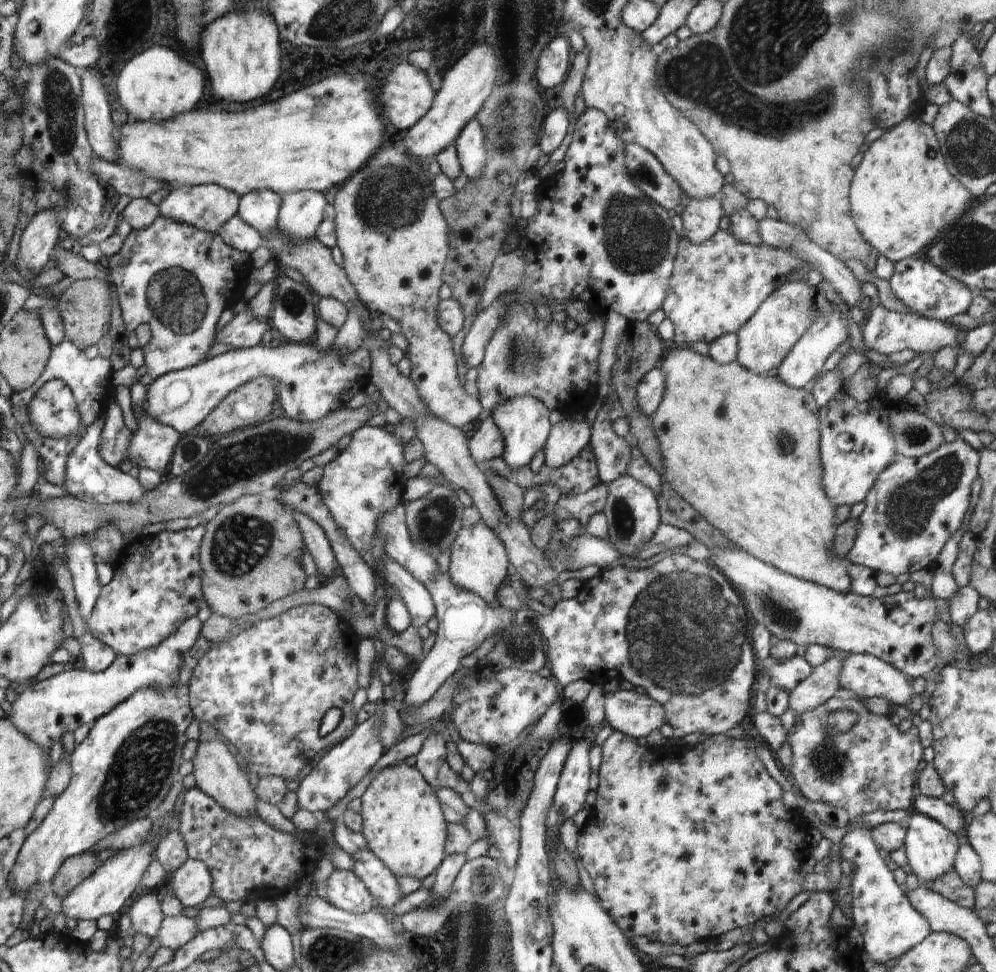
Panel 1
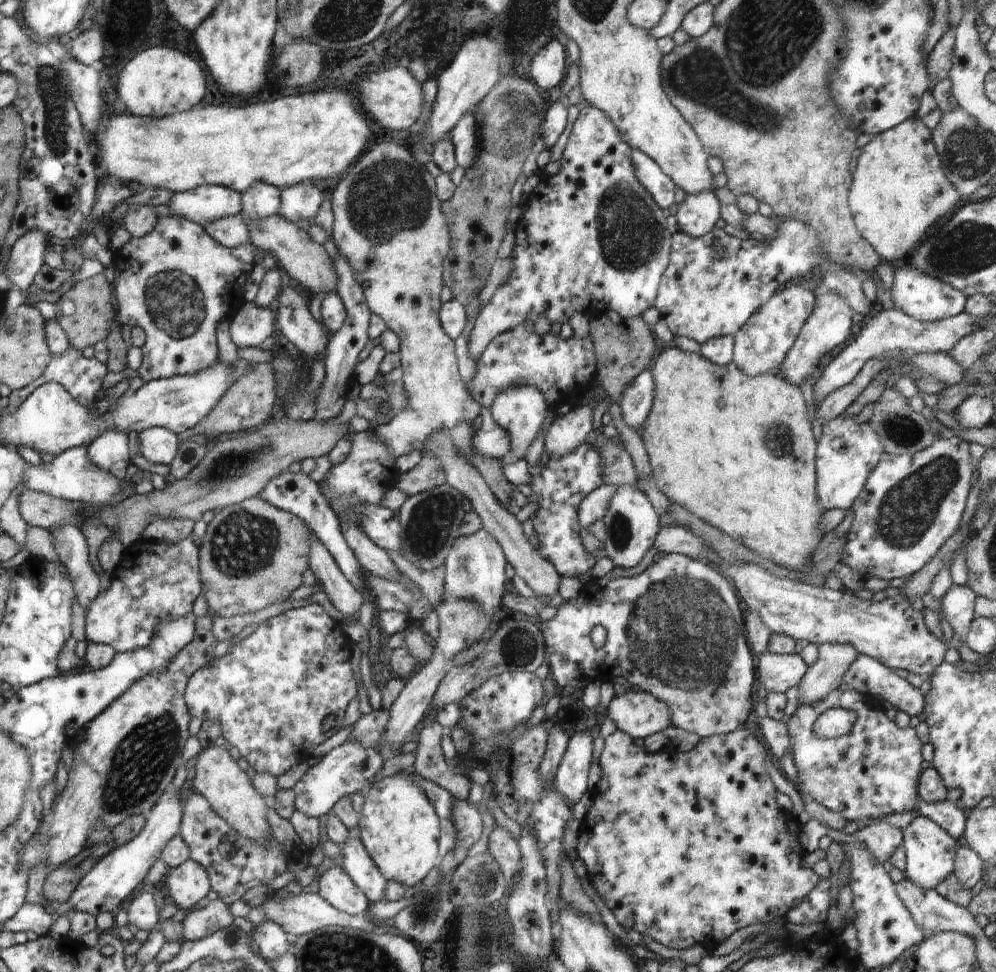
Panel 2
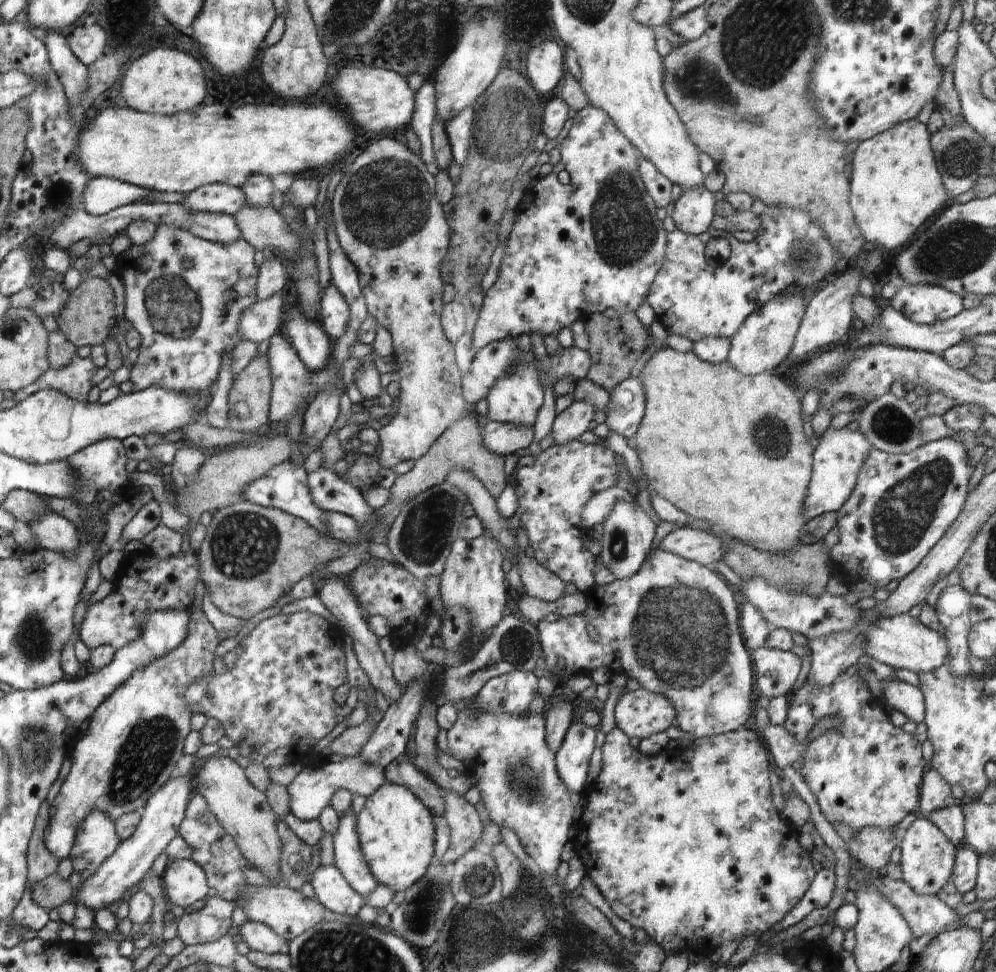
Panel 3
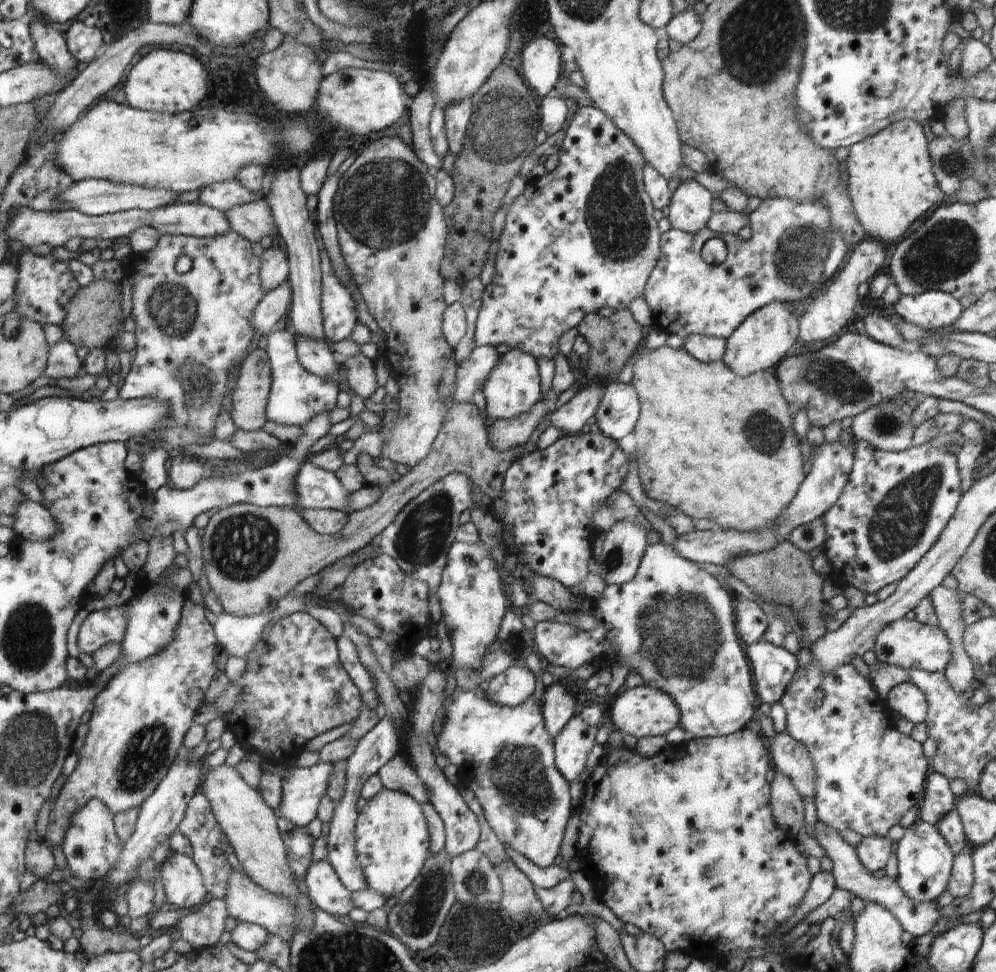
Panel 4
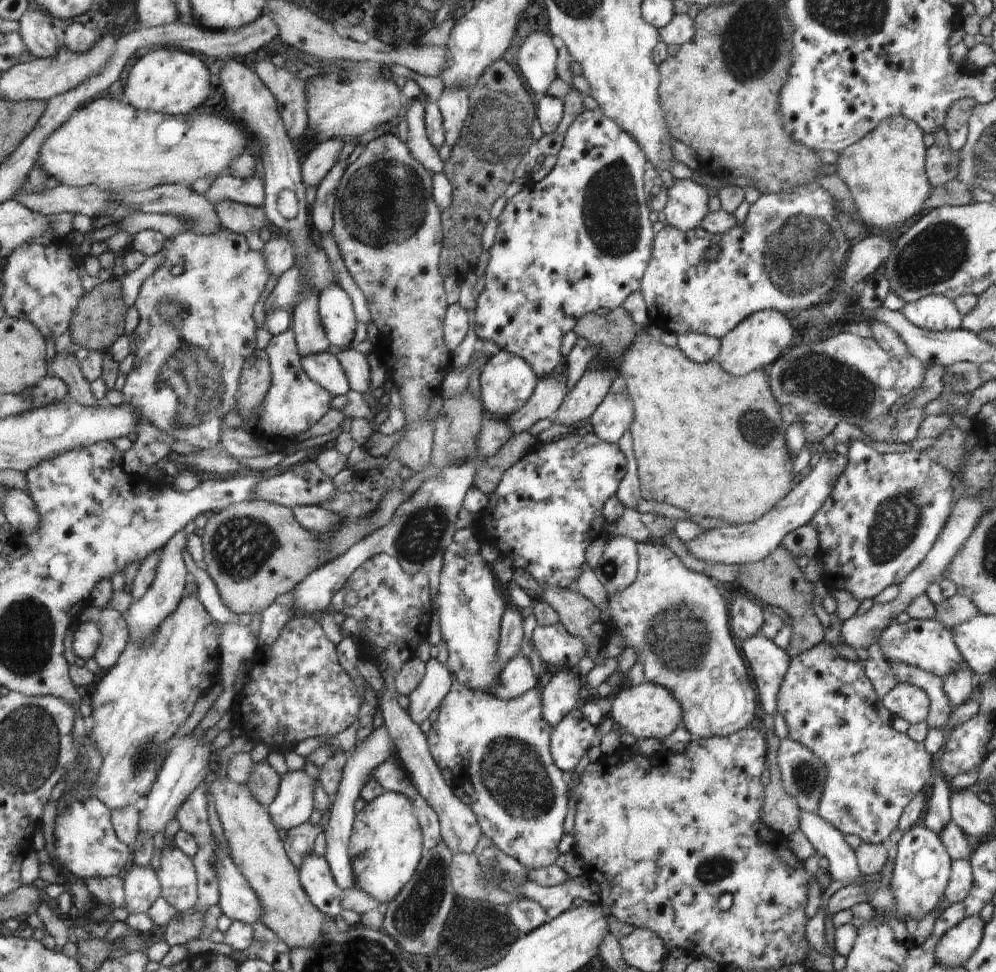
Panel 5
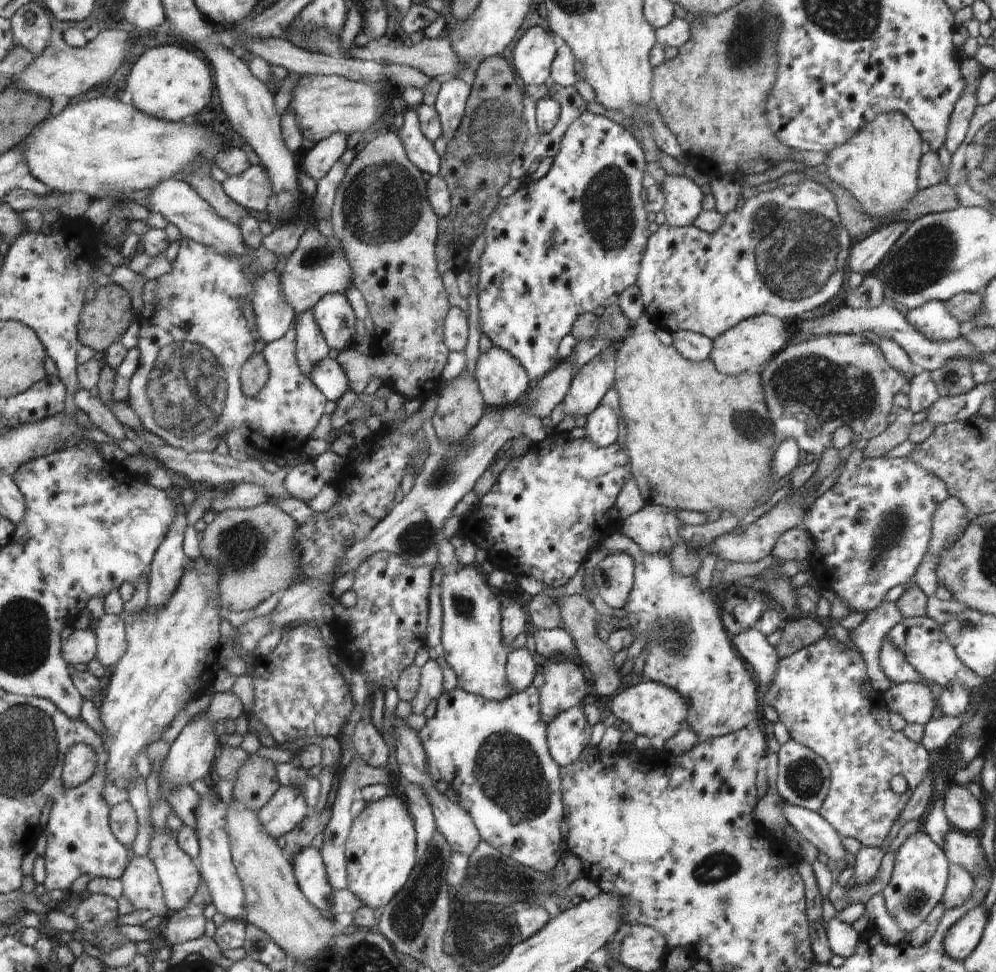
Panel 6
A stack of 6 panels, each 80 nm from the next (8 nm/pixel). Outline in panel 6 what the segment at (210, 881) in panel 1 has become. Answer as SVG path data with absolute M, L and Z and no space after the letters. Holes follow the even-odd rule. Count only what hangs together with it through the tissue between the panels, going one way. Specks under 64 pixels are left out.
M153 830L147 857L153 861L162 882L168 913L188 906L200 886L200 874L172 832Z

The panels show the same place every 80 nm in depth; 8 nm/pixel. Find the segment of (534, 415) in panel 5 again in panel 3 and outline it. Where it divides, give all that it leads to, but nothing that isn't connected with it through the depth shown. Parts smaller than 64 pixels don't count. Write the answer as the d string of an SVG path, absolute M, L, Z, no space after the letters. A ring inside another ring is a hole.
M488 420L481 433L486 450L504 458L517 450L526 449L533 441L532 428L499 421Z

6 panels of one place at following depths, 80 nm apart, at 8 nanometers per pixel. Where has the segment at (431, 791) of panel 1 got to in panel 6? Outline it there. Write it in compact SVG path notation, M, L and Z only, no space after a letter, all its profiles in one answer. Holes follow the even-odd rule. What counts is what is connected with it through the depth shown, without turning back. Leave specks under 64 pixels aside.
M386 796L368 803L354 819L347 840L348 888L362 898L366 907L374 910L386 907L408 882L418 860L418 846L414 820L398 798Z

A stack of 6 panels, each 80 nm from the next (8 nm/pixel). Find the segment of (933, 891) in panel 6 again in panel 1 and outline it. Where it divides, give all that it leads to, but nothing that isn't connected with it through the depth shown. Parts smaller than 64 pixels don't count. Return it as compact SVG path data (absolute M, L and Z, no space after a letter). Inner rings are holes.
M913 812L907 821L907 834L904 845L908 864L912 866L912 872L918 877L920 884L946 874L955 866L955 857L960 847L957 834L944 828L938 820L932 820L924 814Z

